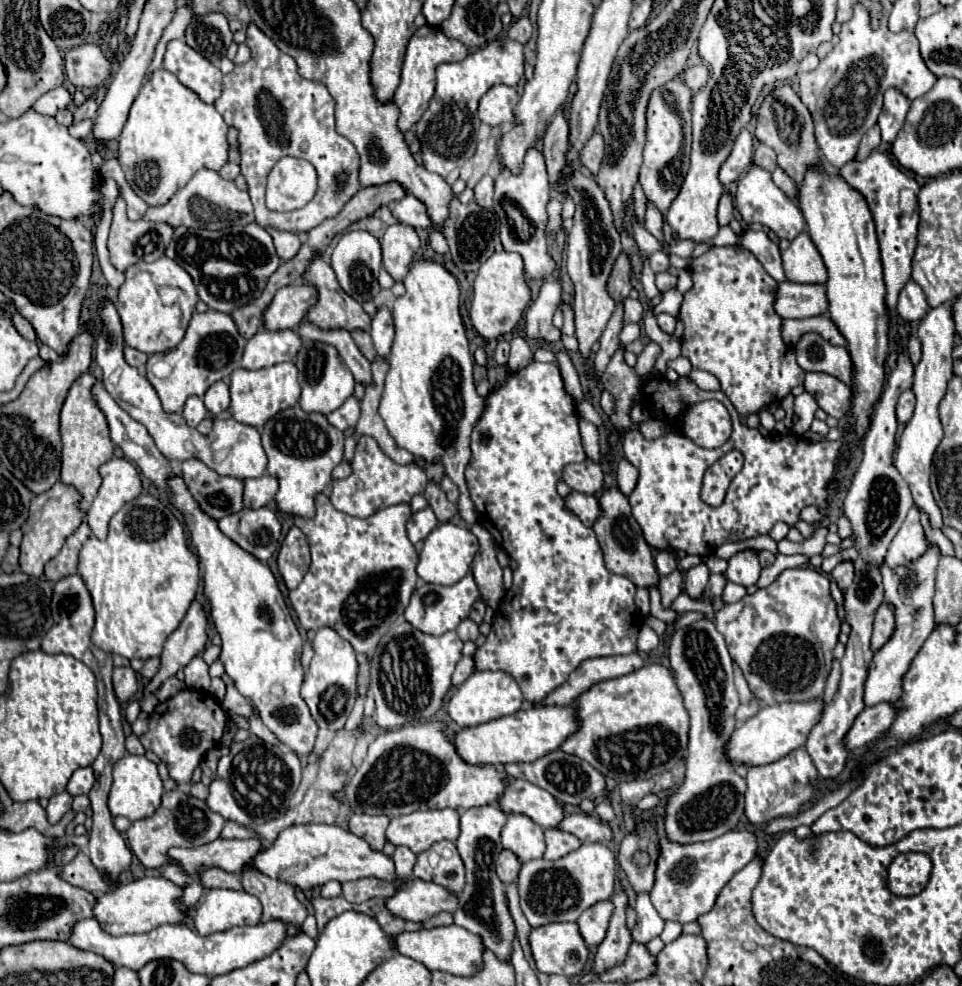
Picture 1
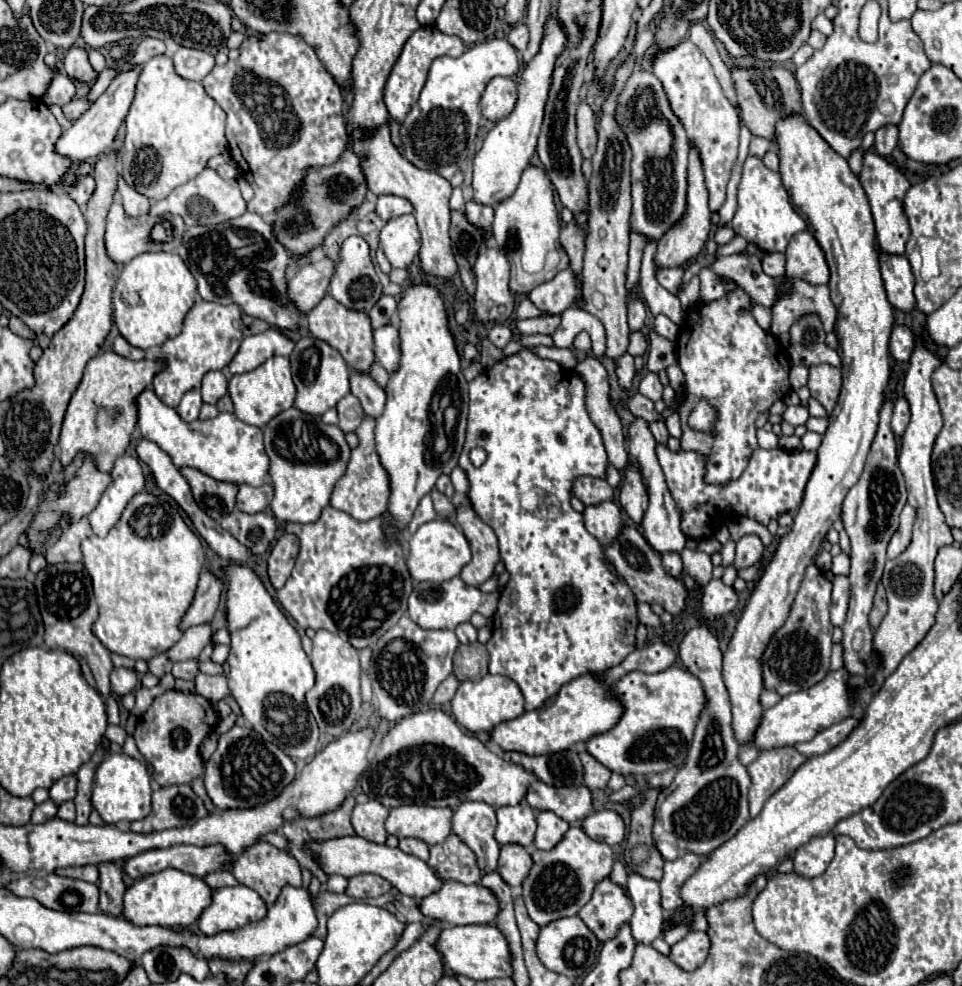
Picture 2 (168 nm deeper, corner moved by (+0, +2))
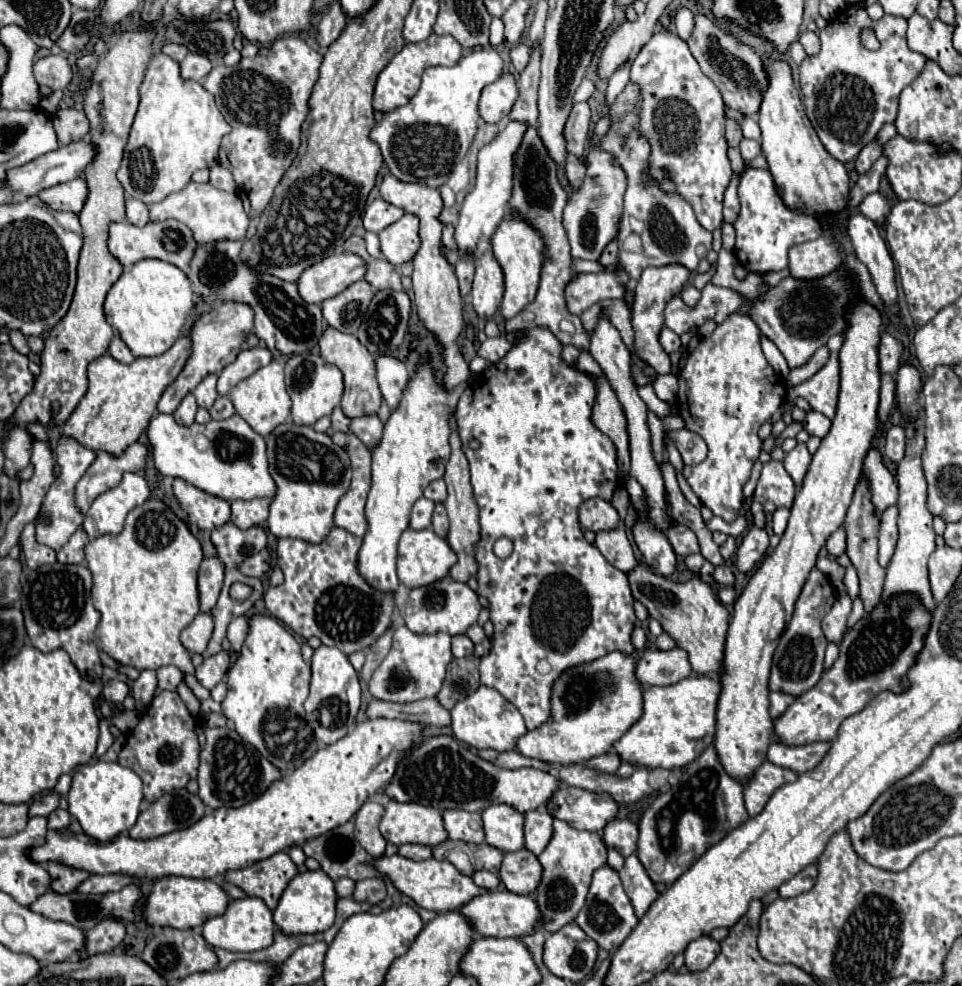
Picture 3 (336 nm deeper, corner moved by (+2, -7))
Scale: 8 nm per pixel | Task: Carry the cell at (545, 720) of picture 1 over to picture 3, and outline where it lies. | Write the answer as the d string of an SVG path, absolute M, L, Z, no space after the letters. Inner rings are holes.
M618 651L596 659L594 663L584 663L568 669L554 685L556 685L556 705L550 719L534 731L522 735L516 743L516 751L524 757L540 759L546 763L584 763L590 757L606 753L612 743L616 743L642 715L642 687L634 679L634 663L636 659L630 655L622 655Z

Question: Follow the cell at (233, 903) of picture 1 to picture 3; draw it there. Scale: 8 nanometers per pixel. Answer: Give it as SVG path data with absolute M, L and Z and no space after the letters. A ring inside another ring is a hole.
M244 897L228 903L228 909L220 917L212 917L202 927L202 937L212 947L222 947L228 951L258 951L272 943L274 921L272 911L258 897Z

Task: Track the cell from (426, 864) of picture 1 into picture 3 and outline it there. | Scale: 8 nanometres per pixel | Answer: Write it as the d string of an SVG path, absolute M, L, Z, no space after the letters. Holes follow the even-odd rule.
M446 839L444 843L436 845L432 851L438 861L442 861L442 859L450 861L466 877L472 877L480 869L496 873L500 869L502 857L504 857L502 851L498 851L486 843L474 845L474 843L452 841L452 839Z

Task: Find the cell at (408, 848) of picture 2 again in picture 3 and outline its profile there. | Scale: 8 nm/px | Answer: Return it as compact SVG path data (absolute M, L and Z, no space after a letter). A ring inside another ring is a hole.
M400 845L398 855L414 859L414 861L424 861L424 859L432 857L432 849L426 845Z

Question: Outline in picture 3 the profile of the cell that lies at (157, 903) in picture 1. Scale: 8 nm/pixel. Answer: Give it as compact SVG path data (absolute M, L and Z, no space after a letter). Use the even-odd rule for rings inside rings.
M162 877L154 883L150 895L144 903L144 919L152 927L174 927L174 929L196 929L206 919L222 915L228 905L228 895L218 883L210 879L188 879L188 877Z

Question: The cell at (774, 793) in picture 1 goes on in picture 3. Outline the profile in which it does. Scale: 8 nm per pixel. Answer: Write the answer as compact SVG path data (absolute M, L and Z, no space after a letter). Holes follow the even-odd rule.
M768 759L752 773L752 777L746 779L744 783L744 805L750 817L758 815L762 807L768 803L770 795L788 781L794 781L798 775L790 769L778 767L770 763Z

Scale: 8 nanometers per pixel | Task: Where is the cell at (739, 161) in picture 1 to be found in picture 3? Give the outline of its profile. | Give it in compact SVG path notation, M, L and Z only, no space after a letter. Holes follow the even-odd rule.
M662 29L652 35L652 39L640 49L632 63L632 73L630 79L638 85L642 85L642 123L640 131L646 135L646 139L652 145L652 155L650 155L650 165L652 177L662 177L664 169L672 169L674 181L664 183L664 191L674 191L680 193L694 209L700 225L708 231L720 229L722 225L722 199L724 191L732 179L732 169L730 169L730 159L726 155L726 139L724 139L724 101L710 77L706 77L698 61L692 57L688 45L674 33Z

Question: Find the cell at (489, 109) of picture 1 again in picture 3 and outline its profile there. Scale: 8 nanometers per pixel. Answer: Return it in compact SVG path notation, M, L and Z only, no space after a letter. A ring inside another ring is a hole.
M504 73L498 81L482 89L480 107L478 107L480 117L486 123L494 123L494 125L506 121L516 97L518 97L518 89L516 89L514 77L510 73Z

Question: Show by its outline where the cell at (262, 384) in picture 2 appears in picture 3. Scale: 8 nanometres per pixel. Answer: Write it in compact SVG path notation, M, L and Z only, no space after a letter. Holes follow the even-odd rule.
M278 361L268 363L248 379L240 381L230 391L228 397L234 403L236 413L242 419L246 419L246 423L250 423L250 427L254 427L254 431L258 431L262 437L266 437L276 425L290 419L290 395L286 393L286 385L284 385L284 367Z

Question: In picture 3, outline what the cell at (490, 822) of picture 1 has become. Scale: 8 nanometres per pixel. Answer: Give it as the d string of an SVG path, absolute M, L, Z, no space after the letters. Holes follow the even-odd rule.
M444 811L444 827L454 841L468 841L468 843L484 843L484 827L480 813L468 811Z

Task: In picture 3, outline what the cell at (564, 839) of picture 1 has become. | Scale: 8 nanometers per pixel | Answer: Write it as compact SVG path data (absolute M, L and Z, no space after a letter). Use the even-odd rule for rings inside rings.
M534 809L526 813L524 821L524 835L526 835L526 849L534 855L540 855L546 845L550 843L554 833L552 815L546 809Z

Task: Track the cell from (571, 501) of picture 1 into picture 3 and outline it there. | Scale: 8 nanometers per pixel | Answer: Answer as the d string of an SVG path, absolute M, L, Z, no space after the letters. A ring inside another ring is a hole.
M622 521L610 531L596 533L594 545L606 557L606 561L612 563L616 569L620 569L624 573L634 569L636 557L634 557L632 545L630 545L630 541L628 541L628 537L624 533L624 523Z

